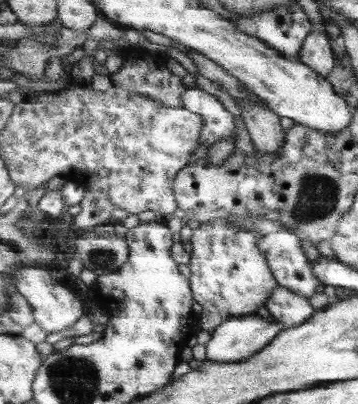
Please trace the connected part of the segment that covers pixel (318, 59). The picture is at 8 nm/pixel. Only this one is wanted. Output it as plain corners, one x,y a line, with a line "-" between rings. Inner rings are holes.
327,29
324,31
313,30
310,37
307,37
301,56
303,62
318,70
326,78
333,73
337,66
335,64
337,57
331,47
331,36
327,33

